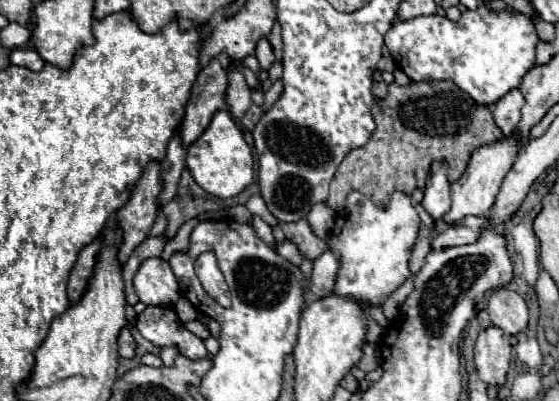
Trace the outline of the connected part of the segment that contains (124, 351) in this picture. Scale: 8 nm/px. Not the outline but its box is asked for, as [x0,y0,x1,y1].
[119,328,135,358]

